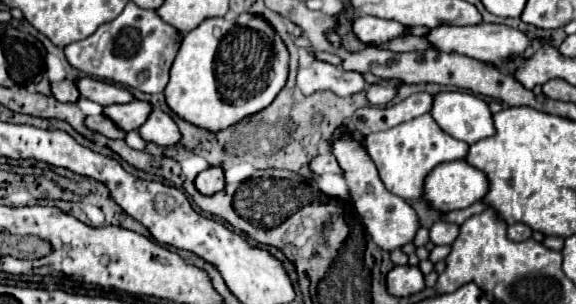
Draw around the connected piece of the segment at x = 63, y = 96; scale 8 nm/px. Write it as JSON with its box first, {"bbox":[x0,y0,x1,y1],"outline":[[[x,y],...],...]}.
{"bbox":[51,80,81,102],"outline":[[[73,80],[53,82],[53,84],[51,84],[51,90],[53,90],[53,96],[55,96],[59,102],[77,102],[79,96],[81,96]]]}

